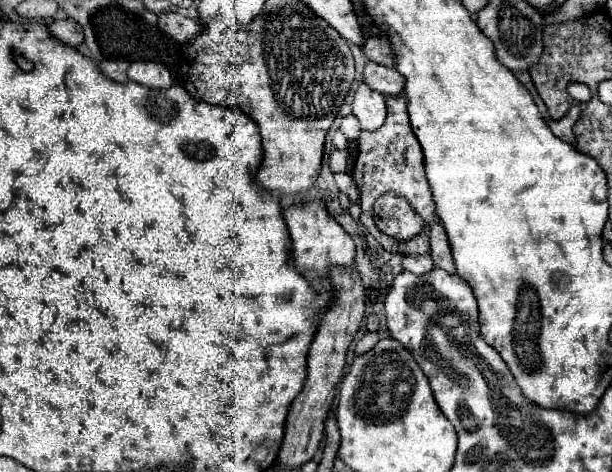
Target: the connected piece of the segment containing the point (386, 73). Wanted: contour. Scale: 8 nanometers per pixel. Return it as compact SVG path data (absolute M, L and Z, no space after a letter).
M368 63L366 69L364 69L364 81L384 93L384 95L400 95L404 91L404 77L398 73L398 69L390 69L390 67L384 67L384 65L378 65L378 63Z

